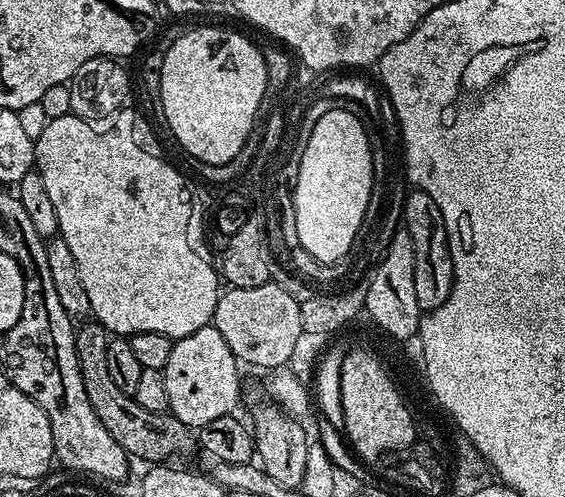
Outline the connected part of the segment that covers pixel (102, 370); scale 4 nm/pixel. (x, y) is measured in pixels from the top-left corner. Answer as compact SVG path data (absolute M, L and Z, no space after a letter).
M82 322L76 328L73 340L77 350L79 373L83 377L83 389L87 389L87 401L91 401L95 417L103 421L107 433L111 433L111 437L119 441L126 455L134 460L142 459L145 465L165 465L176 460L173 459L176 455L185 455L195 447L194 428L179 421L169 411L151 413L151 409L143 409L143 405L139 405L139 401L135 401L132 395L121 393L115 387L107 365L107 349L111 339L102 323Z

